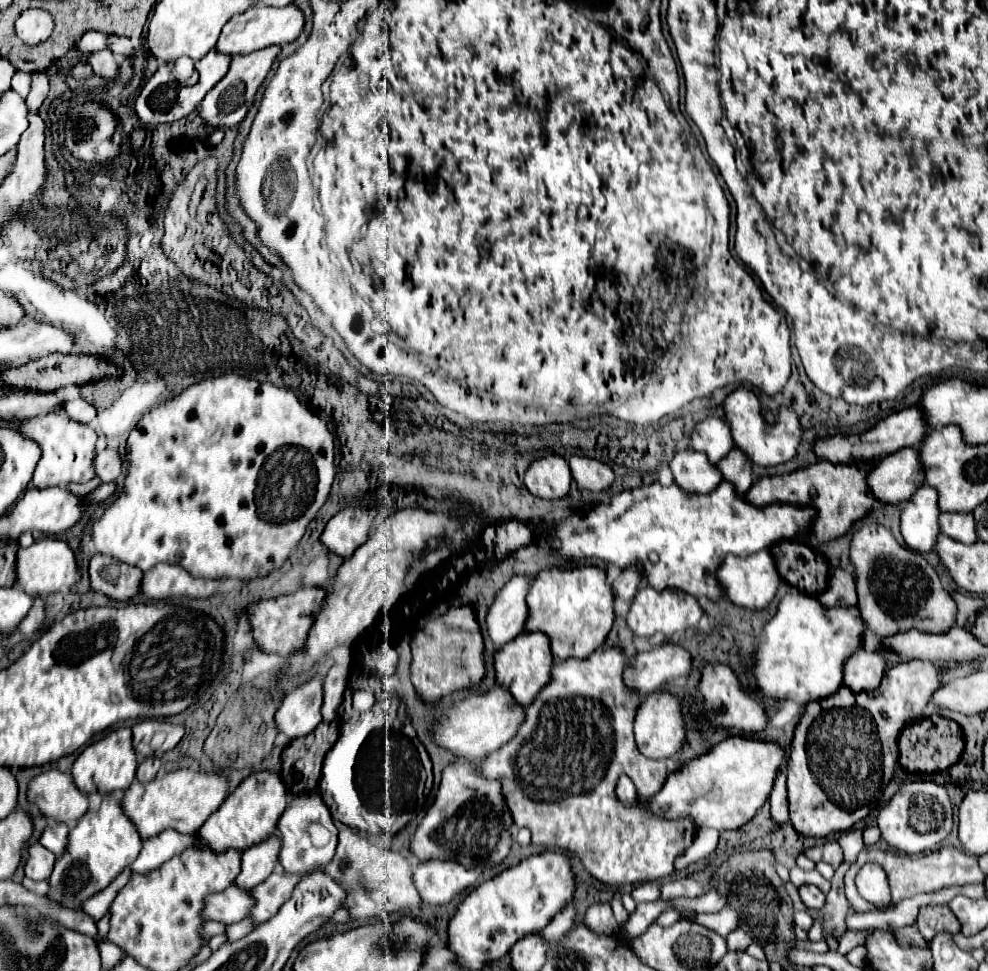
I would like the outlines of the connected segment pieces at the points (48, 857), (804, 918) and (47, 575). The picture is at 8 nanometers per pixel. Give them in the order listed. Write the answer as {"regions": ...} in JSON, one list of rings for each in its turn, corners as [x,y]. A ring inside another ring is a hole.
{"regions":[[[[35,843],[29,847],[29,859],[25,863],[25,877],[33,879],[33,881],[41,881],[41,879],[49,879],[53,867],[55,867],[57,857],[45,849],[41,843]]],[[[797,911],[795,913],[795,935],[797,939],[801,941],[807,941],[809,939],[809,929],[813,925],[813,917],[807,913],[807,911]]],[[[45,537],[37,543],[33,543],[27,549],[17,551],[17,583],[29,593],[29,595],[45,595],[45,593],[57,593],[61,587],[73,587],[81,581],[81,569],[75,563],[73,549],[53,537]]]]}

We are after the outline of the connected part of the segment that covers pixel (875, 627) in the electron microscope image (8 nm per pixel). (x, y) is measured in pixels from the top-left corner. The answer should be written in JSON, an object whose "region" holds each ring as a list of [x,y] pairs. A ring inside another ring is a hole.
{"region":[[[863,525],[859,531],[855,531],[851,541],[851,563],[855,565],[857,573],[857,595],[859,595],[859,611],[865,619],[871,633],[889,637],[897,635],[897,631],[925,631],[925,633],[945,633],[949,627],[953,627],[957,619],[957,605],[953,597],[943,589],[937,571],[925,561],[921,553],[915,553],[895,541],[895,537],[881,525]]]}

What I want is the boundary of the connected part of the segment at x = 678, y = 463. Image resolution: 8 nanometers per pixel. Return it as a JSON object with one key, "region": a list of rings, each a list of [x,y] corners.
{"region":[[[687,449],[679,451],[669,463],[675,483],[687,493],[709,493],[723,481],[721,471],[709,463],[707,455]]]}

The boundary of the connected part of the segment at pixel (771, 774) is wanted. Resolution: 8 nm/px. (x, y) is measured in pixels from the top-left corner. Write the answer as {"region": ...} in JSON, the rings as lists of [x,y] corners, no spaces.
{"region":[[[733,735],[717,743],[707,755],[697,757],[667,777],[663,789],[649,801],[651,809],[667,819],[691,815],[697,827],[737,829],[745,825],[769,799],[777,771],[787,763],[787,749],[775,741]]]}

